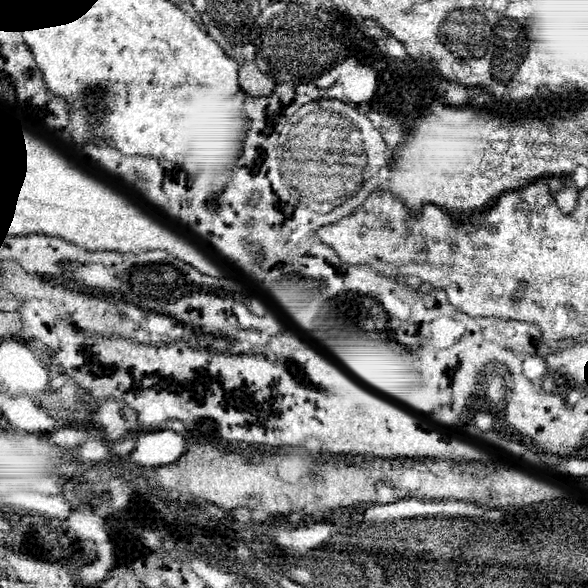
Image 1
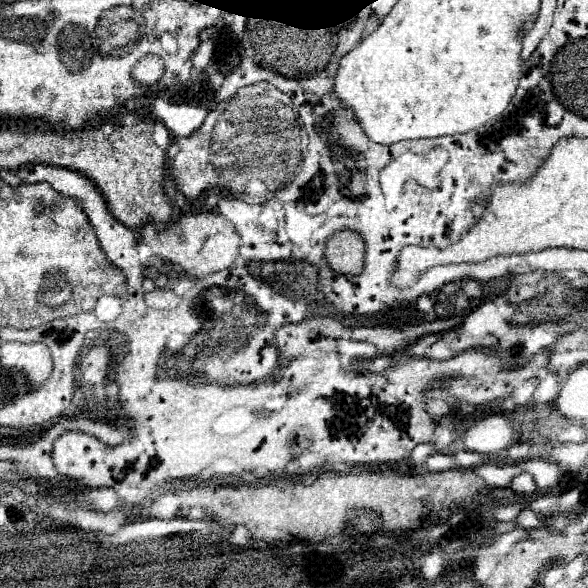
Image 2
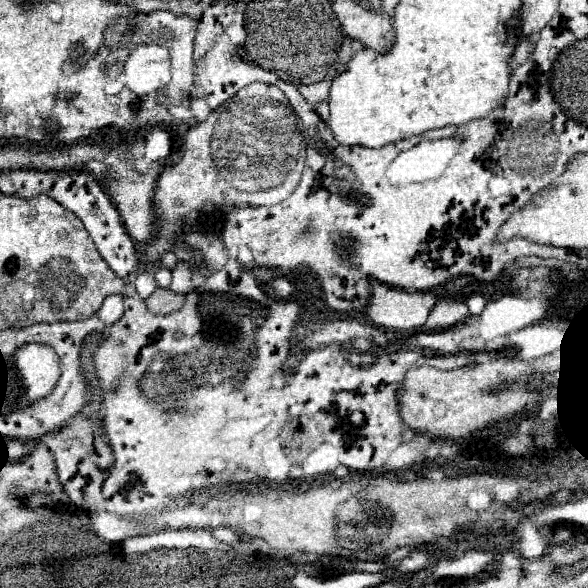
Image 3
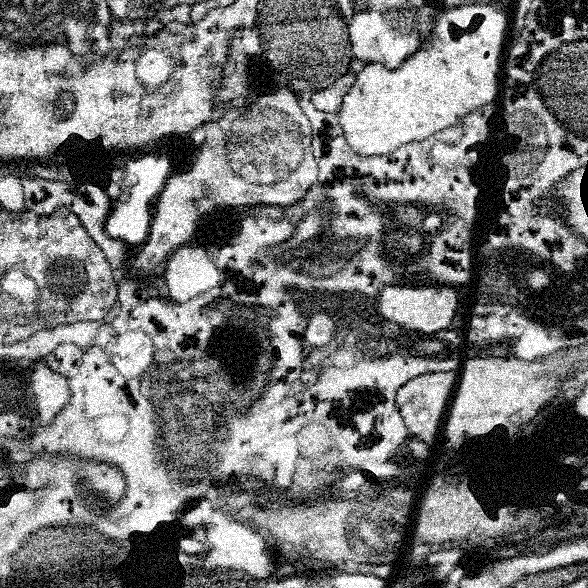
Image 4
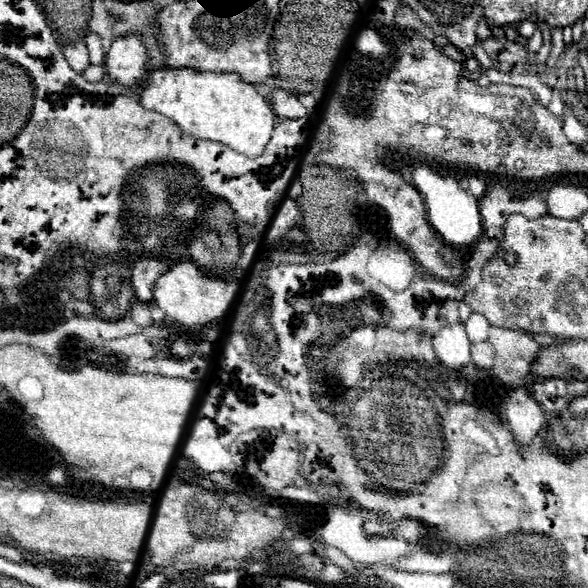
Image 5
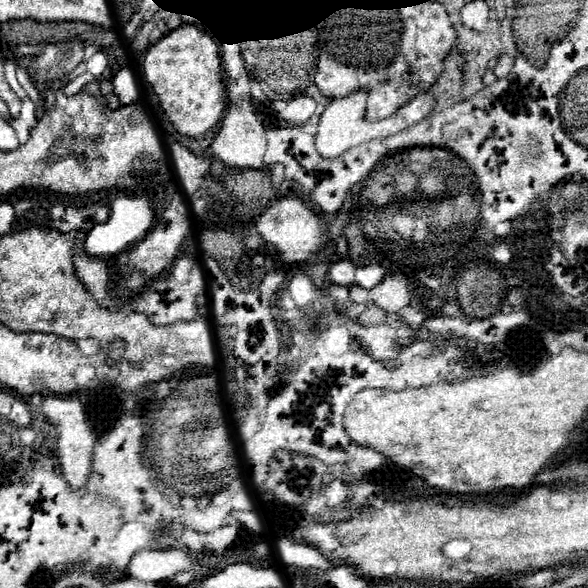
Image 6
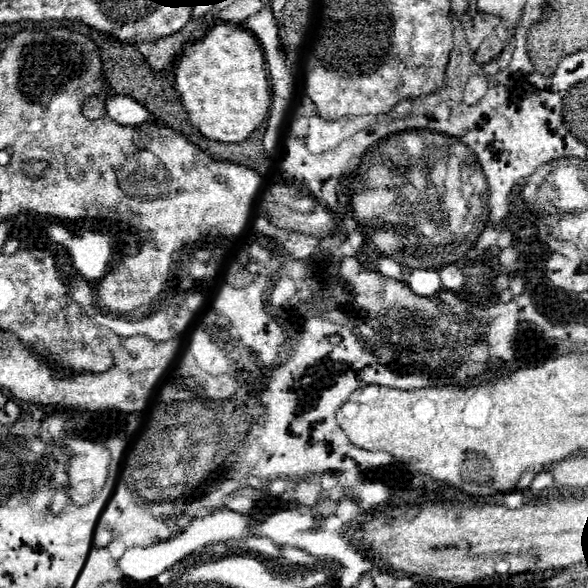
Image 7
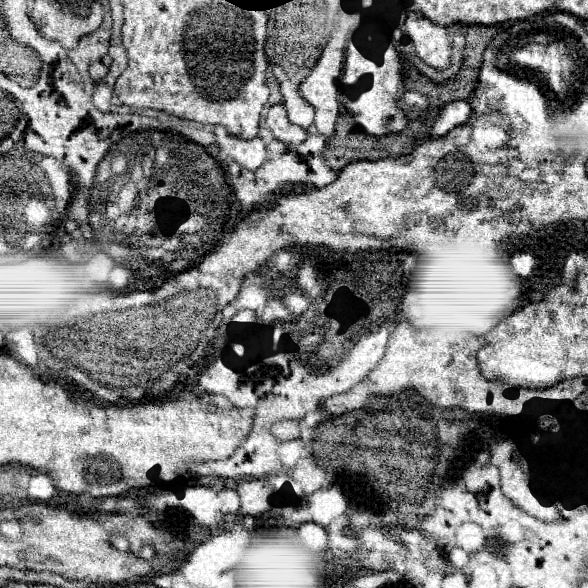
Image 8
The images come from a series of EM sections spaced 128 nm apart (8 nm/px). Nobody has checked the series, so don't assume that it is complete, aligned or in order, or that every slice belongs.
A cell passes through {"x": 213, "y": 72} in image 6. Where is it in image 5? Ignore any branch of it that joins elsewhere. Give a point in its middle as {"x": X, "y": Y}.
{"x": 367, "y": 42}

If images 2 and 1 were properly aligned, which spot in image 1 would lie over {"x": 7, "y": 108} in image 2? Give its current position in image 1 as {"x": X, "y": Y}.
{"x": 577, "y": 113}

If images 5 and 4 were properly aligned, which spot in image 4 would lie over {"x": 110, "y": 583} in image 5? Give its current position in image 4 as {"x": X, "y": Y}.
{"x": 469, "y": 573}

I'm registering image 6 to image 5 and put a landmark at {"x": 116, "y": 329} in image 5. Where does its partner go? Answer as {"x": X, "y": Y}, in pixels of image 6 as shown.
{"x": 476, "y": 326}

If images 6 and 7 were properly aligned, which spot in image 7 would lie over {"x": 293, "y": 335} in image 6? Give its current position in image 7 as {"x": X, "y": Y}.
{"x": 296, "y": 323}

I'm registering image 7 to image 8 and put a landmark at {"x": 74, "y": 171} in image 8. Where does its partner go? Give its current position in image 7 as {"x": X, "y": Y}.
{"x": 506, "y": 169}

